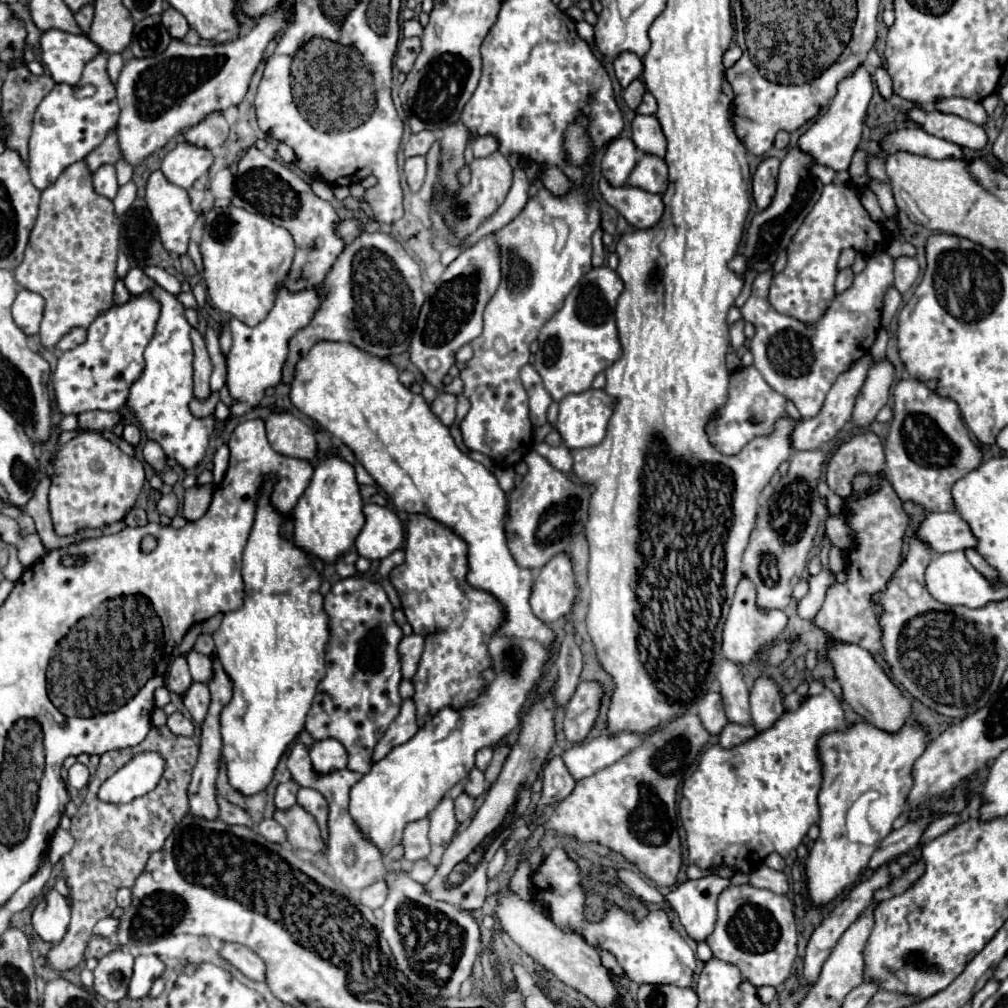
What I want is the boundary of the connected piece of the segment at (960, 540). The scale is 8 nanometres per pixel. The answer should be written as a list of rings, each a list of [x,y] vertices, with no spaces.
[[[929,513],[915,531],[919,541],[923,541],[935,553],[961,551],[975,547],[977,541],[969,525],[957,513]]]

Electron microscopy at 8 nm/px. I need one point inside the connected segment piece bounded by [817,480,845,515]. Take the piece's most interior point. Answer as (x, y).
(835, 503)

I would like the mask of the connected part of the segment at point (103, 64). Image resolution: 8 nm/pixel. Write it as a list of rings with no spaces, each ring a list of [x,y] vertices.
[[[101,53],[87,63],[81,85],[85,83],[97,87],[93,97],[77,99],[71,85],[55,85],[37,107],[33,135],[29,139],[29,175],[39,191],[53,185],[65,167],[79,159],[85,159],[87,153],[91,153],[105,139],[107,131],[117,127],[119,105],[115,97],[115,85],[109,81],[107,75],[107,53]]]

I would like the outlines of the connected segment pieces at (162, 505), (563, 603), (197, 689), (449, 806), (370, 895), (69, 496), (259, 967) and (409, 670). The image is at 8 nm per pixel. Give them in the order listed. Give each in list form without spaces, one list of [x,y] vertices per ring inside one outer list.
[[[175,493],[163,495],[161,501],[157,503],[157,511],[159,511],[159,513],[165,513],[169,519],[173,519],[173,517],[177,515],[177,509],[179,509],[179,501],[177,501]]]
[[[559,553],[539,569],[531,593],[531,609],[541,621],[553,623],[573,609],[577,595],[571,553]]]
[[[193,683],[189,687],[189,691],[183,697],[183,703],[187,707],[187,711],[191,713],[195,723],[203,723],[207,709],[209,709],[209,689],[203,683]]]
[[[443,797],[439,805],[429,813],[429,841],[431,843],[449,843],[457,831],[453,799]]]
[[[383,881],[361,891],[361,903],[369,909],[379,909],[387,897],[387,885]]]
[[[119,411],[79,413],[77,421],[77,435],[57,453],[55,475],[51,477],[49,487],[49,513],[57,535],[71,535],[83,527],[103,529],[109,523],[121,521],[135,505],[145,483],[143,465],[101,435],[107,429],[115,429],[121,421]]]
[[[225,943],[221,947],[221,957],[235,965],[243,975],[247,975],[253,981],[265,981],[265,965],[263,959],[253,953],[251,949],[239,945],[239,943]]]
[[[409,635],[409,637],[403,637],[401,645],[399,645],[399,651],[401,651],[401,663],[403,663],[403,677],[407,681],[413,679],[413,675],[417,673],[417,665],[419,665],[419,659],[421,659],[421,653],[423,653],[423,643],[425,639],[421,635]]]

